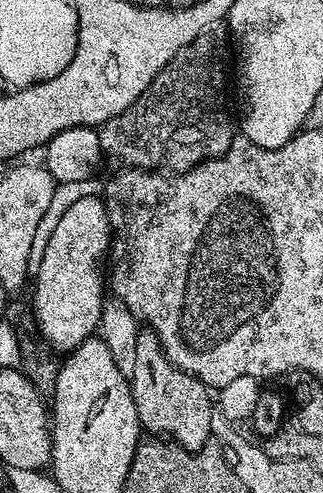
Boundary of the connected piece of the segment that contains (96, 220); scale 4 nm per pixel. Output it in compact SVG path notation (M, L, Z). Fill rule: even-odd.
M99 196L73 203L50 236L32 289L32 313L36 316L35 332L43 337L48 348L67 355L100 327L100 309L105 303L106 258L110 253L112 228L106 207Z

